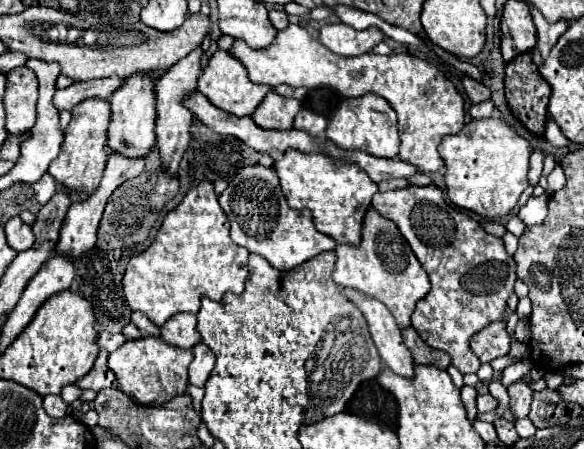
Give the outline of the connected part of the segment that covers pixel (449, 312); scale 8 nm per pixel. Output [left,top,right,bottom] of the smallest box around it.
[371,185,517,373]

